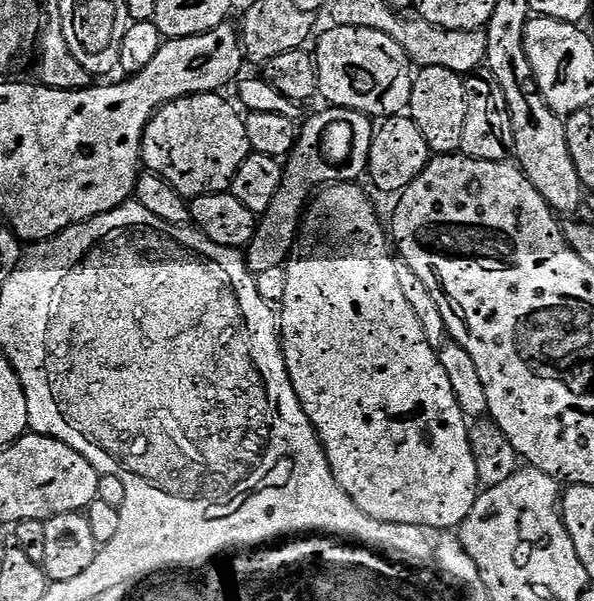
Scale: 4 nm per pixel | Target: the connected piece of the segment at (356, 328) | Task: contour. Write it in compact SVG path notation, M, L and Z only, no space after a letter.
M339 183L326 186L322 191L325 192L312 200L311 210L304 216L303 226L295 240L291 258L284 266L287 273L287 293L283 293L283 301L279 304L279 334L281 351L285 354L285 368L293 391L297 394L310 425L317 432L325 460L333 471L335 481L364 514L379 521L403 521L404 524L417 525L422 529L460 528L465 522L465 516L469 514L471 500L475 495L473 487L478 486L477 470L469 444L467 416L457 404L457 398L451 389L451 381L447 381L447 373L443 373L443 365L439 365L434 344L429 344L432 343L430 336L426 335L419 317L415 317L415 309L407 305L407 297L403 297L403 292L399 289L399 280L395 278L394 256L391 251L389 255L388 249L385 248L386 232L385 235L381 232L381 223L377 220L364 189L357 183Z

